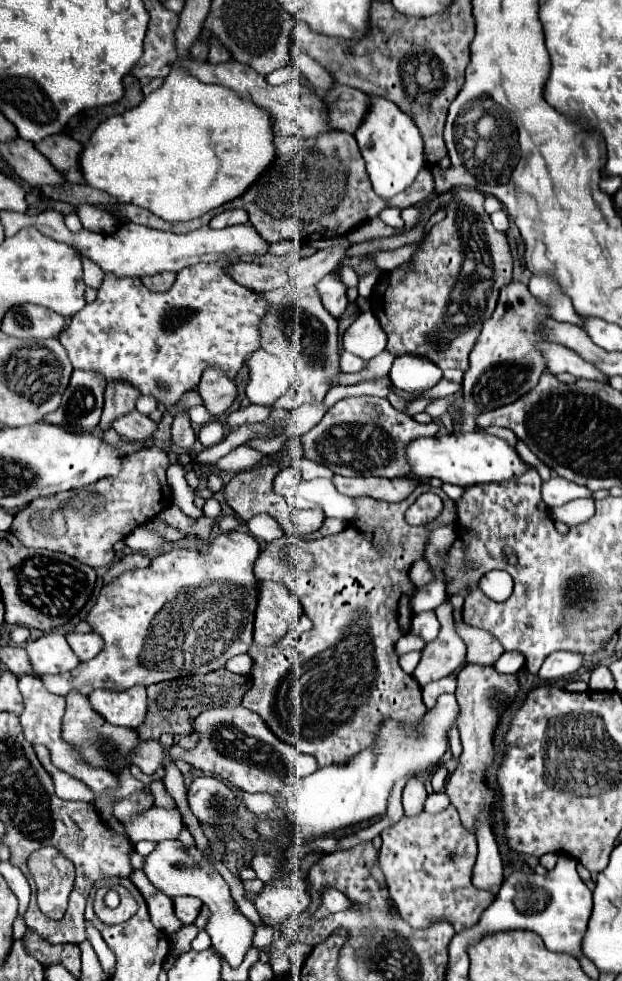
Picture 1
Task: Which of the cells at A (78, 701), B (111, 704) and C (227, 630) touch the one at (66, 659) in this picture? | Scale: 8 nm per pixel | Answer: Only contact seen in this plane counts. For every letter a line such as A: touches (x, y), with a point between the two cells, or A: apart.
A: apart
B: apart
C: touches (60, 672)

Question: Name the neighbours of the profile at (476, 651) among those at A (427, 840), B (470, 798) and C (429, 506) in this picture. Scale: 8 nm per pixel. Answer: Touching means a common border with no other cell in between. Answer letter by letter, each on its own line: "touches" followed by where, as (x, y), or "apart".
A: apart
B: touches (478, 664)
C: apart

